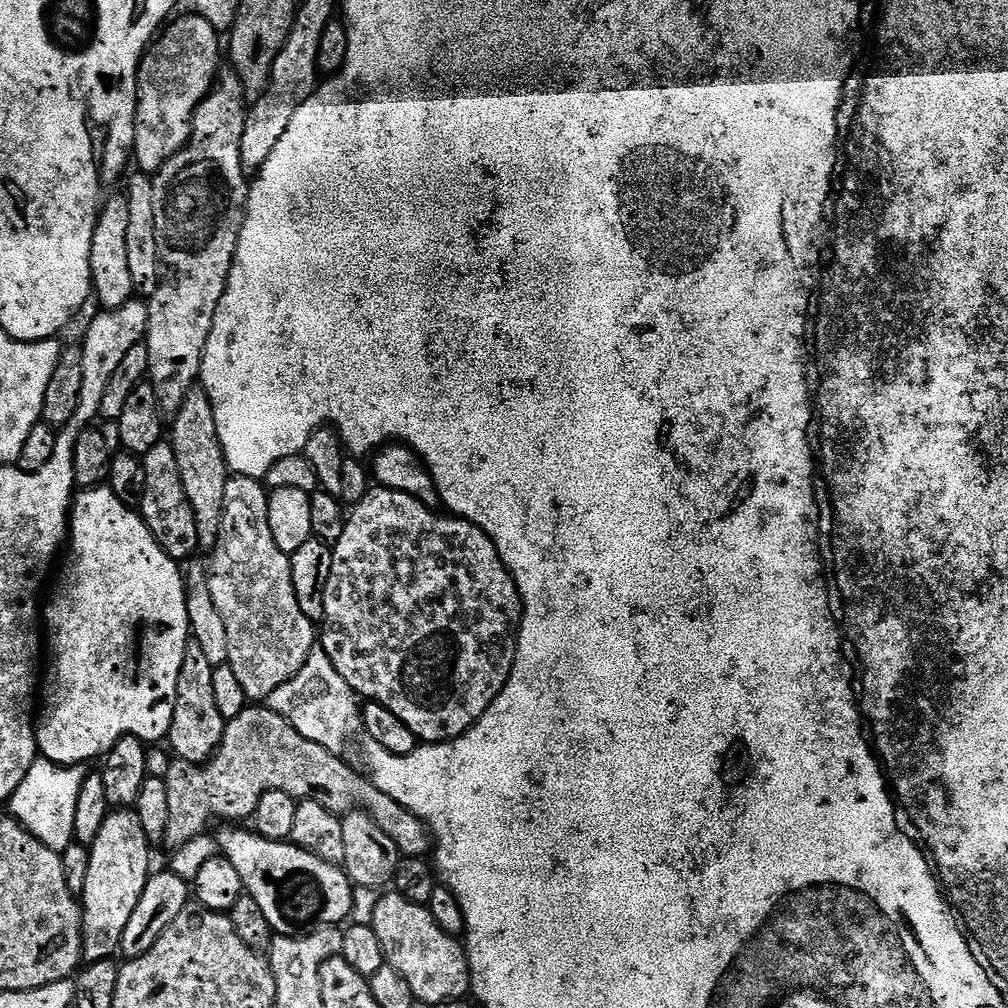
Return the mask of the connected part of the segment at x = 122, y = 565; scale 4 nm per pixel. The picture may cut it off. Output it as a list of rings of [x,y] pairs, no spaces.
[[[85,488],[75,493],[70,513],[70,539],[66,544],[68,561],[60,572],[60,581],[53,590],[53,600],[45,603],[42,608],[42,624],[46,629],[46,644],[56,648],[52,652],[52,669],[48,672],[42,684],[42,707],[38,712],[36,724],[36,746],[39,755],[55,764],[70,765],[84,764],[97,756],[103,758],[113,746],[119,742],[121,736],[136,736],[145,742],[160,742],[167,737],[170,722],[174,718],[174,702],[178,690],[178,674],[182,674],[182,658],[186,658],[186,646],[190,639],[188,627],[188,593],[186,580],[182,575],[182,568],[177,561],[170,559],[158,546],[156,539],[144,524],[139,511],[135,507],[123,504],[112,493],[111,488]]]

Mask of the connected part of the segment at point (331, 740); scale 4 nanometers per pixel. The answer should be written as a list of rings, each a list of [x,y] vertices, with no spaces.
[[[317,646],[306,658],[302,670],[294,674],[266,701],[282,718],[286,718],[302,734],[302,738],[310,738],[310,742],[318,742],[318,746],[326,746],[326,750],[340,754],[344,747],[358,736],[358,697],[351,686],[334,670],[334,662],[330,662],[323,648]]]

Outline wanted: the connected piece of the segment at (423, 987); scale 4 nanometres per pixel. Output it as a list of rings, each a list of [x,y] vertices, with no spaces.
[[[388,891],[379,897],[371,923],[378,942],[382,942],[387,964],[410,982],[410,990],[422,1002],[439,1006],[447,1000],[465,999],[472,986],[465,945],[434,922],[434,914],[430,914],[428,907],[415,904],[401,892]]]

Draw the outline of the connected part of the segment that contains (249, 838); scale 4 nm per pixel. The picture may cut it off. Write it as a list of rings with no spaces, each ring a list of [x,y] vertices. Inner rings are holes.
[[[244,826],[221,828],[214,836],[219,851],[238,870],[245,893],[258,902],[275,935],[306,936],[319,928],[343,925],[349,919],[354,885],[341,865],[326,862],[289,841],[262,838]]]

